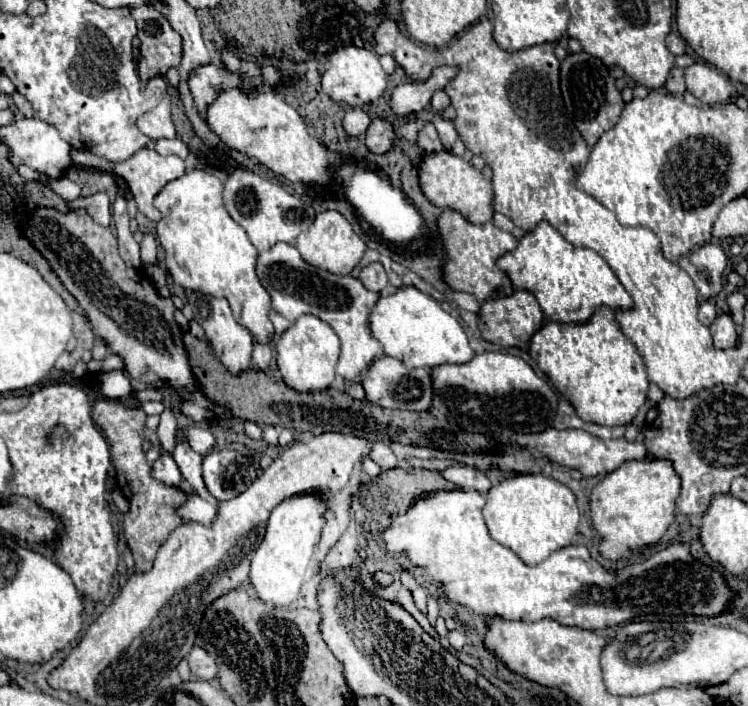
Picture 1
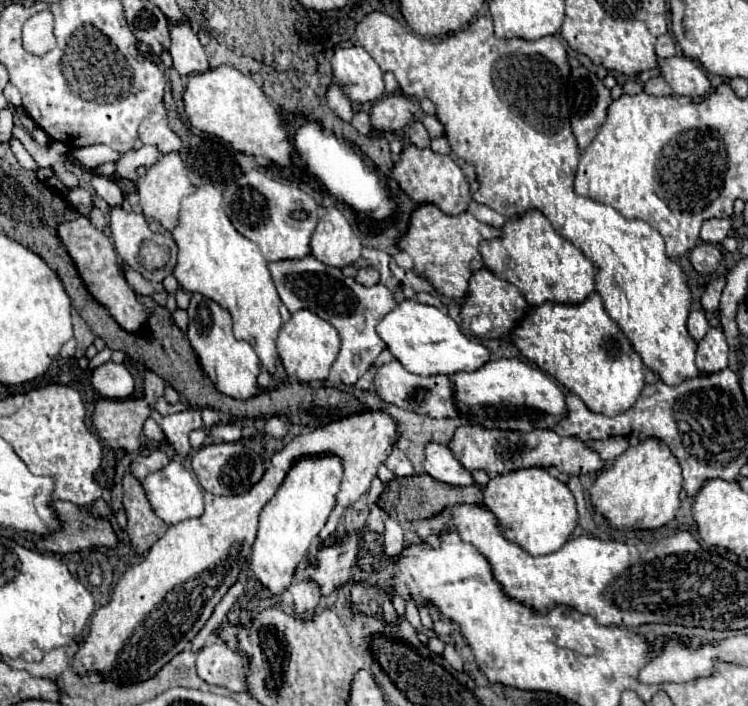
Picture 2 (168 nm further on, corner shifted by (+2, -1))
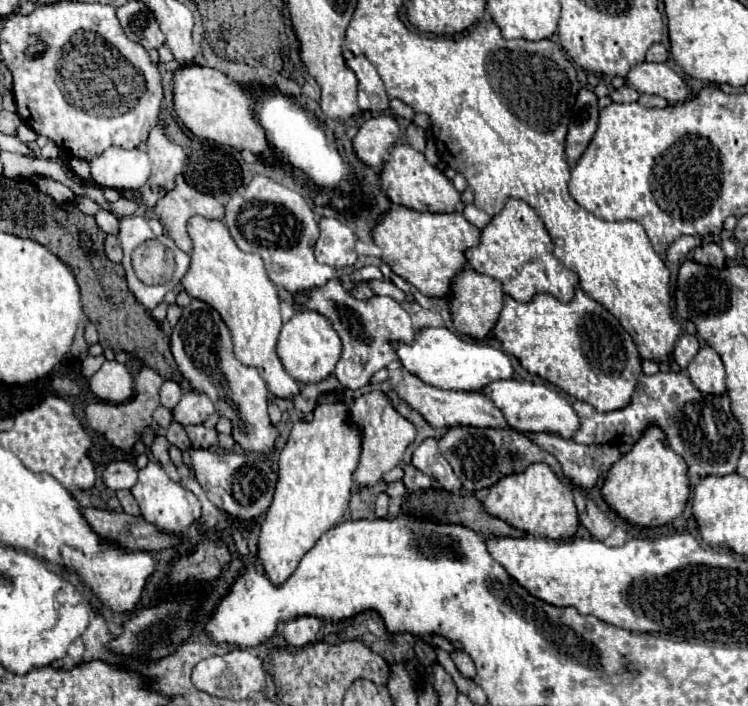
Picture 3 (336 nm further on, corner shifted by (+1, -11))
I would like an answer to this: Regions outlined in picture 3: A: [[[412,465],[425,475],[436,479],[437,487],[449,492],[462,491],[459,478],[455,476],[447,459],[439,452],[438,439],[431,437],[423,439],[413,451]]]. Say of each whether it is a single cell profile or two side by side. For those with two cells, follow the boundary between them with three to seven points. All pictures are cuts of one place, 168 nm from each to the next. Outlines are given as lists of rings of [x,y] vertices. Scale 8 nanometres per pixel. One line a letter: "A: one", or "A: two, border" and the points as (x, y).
A: one

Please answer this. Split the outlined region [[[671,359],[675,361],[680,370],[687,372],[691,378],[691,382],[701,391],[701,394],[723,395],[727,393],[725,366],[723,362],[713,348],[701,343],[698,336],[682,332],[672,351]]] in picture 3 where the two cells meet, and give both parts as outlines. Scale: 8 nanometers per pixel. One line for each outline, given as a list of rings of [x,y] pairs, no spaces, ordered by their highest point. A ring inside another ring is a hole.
[[[682,332],[672,351],[671,359],[675,361],[680,370],[685,371],[689,362],[691,362],[691,360],[695,358],[695,355],[697,355],[700,346],[701,341],[698,336]]]
[[[701,343],[697,355],[689,362],[685,372],[701,394],[723,395],[727,393],[725,366],[717,352],[709,345]]]

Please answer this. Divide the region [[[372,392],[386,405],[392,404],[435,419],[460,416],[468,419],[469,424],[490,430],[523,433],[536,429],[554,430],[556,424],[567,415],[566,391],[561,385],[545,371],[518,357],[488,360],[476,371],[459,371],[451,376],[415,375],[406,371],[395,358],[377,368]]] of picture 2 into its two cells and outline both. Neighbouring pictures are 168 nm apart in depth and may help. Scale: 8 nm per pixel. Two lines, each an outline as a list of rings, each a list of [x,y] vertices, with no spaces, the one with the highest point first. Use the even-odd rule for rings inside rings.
[[[522,358],[488,360],[476,371],[459,371],[450,376],[457,416],[483,429],[522,431],[554,430],[567,415],[565,394],[561,385],[545,371]]]
[[[396,358],[377,368],[372,392],[386,405],[392,404],[405,411],[414,412],[414,414],[427,415],[435,419],[455,418],[457,416],[453,386],[449,375],[415,375],[406,371]]]

